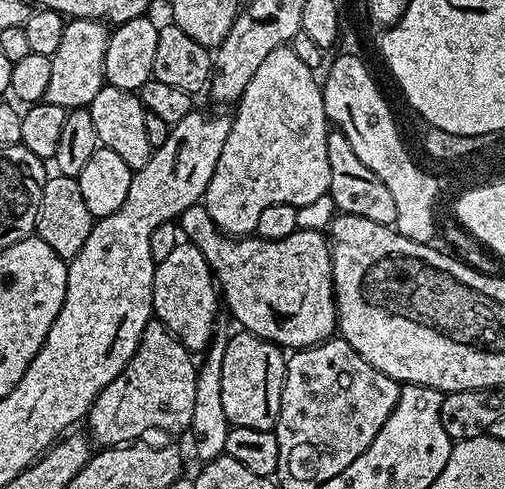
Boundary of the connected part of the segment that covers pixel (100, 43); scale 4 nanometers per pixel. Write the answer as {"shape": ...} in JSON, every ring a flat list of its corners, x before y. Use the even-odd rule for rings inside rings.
{"shape":[[74,18,64,23,62,44,58,44,58,52,50,57,50,84,44,93,44,101,58,104,65,110,86,108,98,96,104,87,104,60,108,43,109,27,95,18]]}

